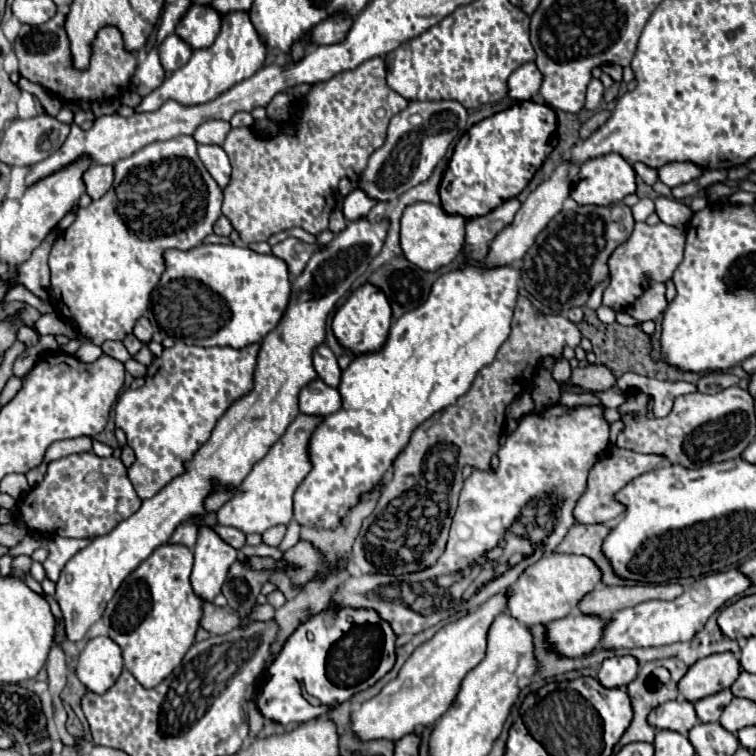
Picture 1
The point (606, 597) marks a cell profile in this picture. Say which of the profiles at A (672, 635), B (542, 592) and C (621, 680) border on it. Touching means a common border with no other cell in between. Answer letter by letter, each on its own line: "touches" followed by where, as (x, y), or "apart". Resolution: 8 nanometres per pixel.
A: touches (646, 601)
B: touches (585, 595)
C: apart

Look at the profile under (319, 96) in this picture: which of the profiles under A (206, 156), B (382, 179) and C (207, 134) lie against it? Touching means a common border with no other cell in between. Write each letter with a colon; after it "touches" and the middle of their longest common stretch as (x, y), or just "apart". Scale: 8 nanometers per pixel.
A: touches (229, 163)
B: touches (383, 142)
C: touches (226, 135)

